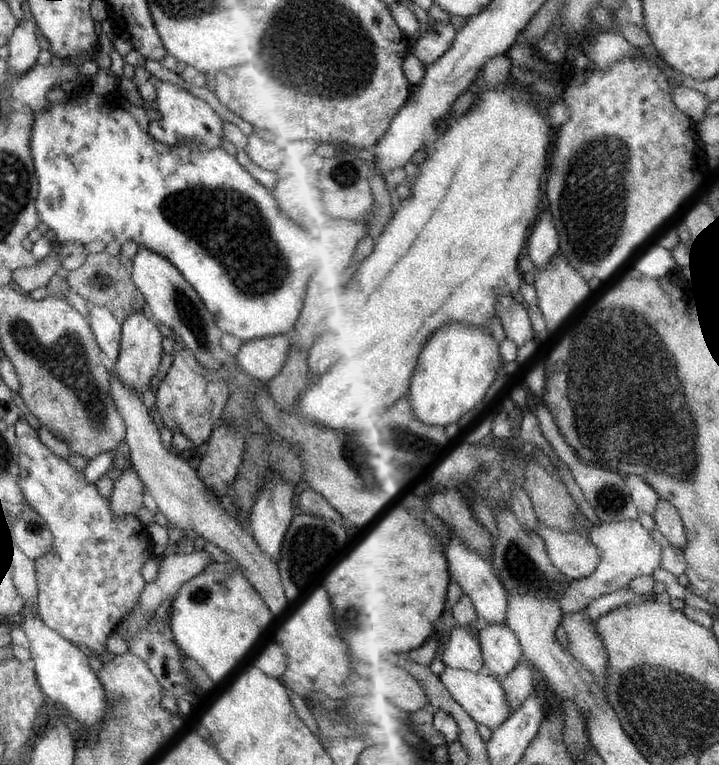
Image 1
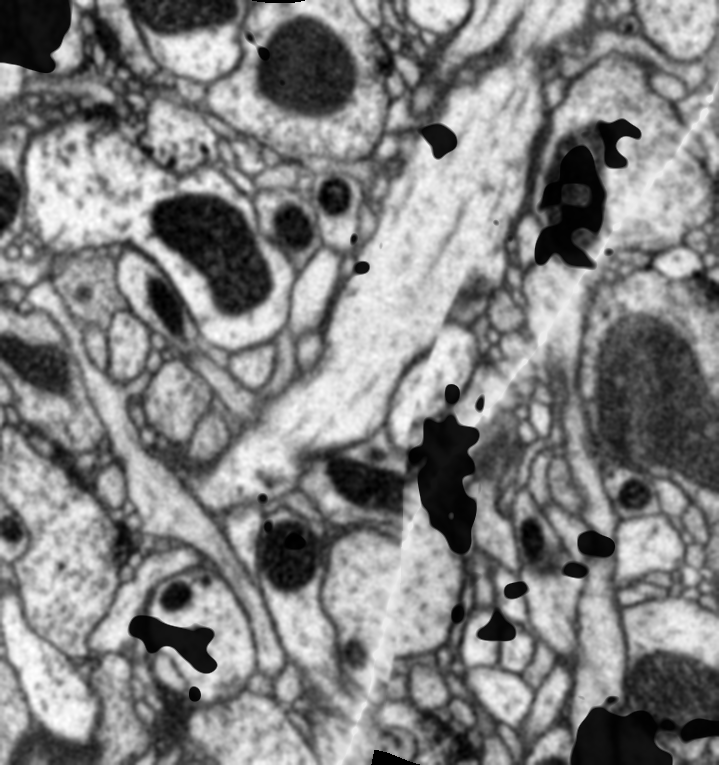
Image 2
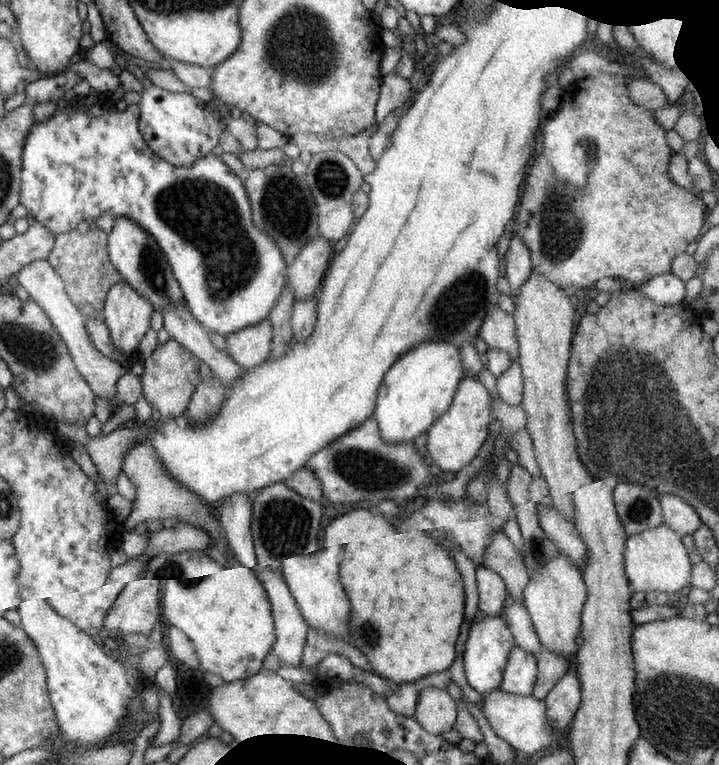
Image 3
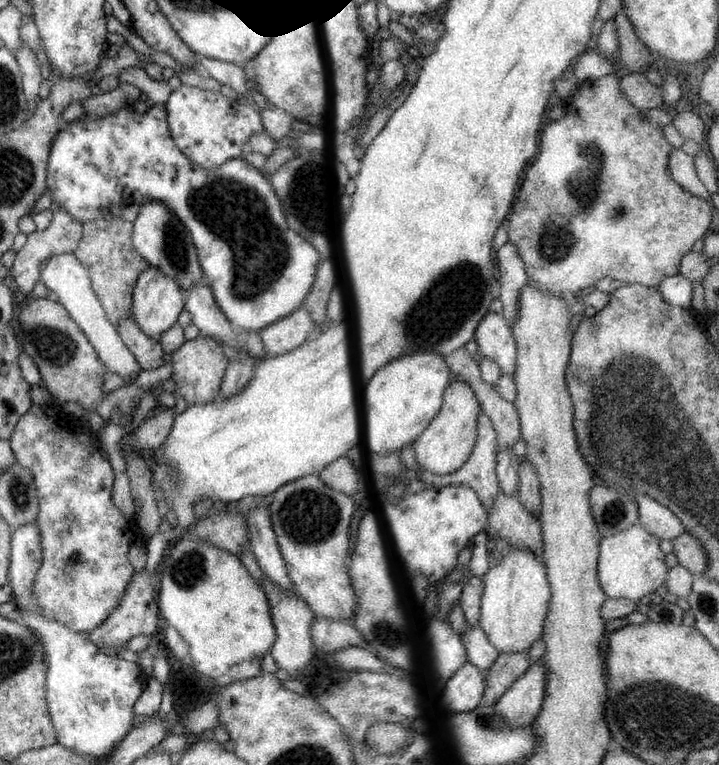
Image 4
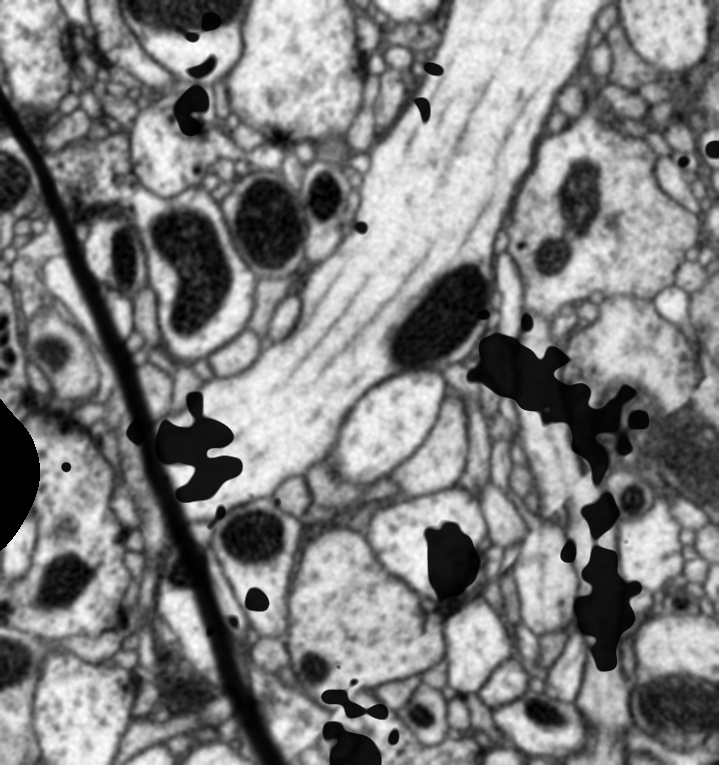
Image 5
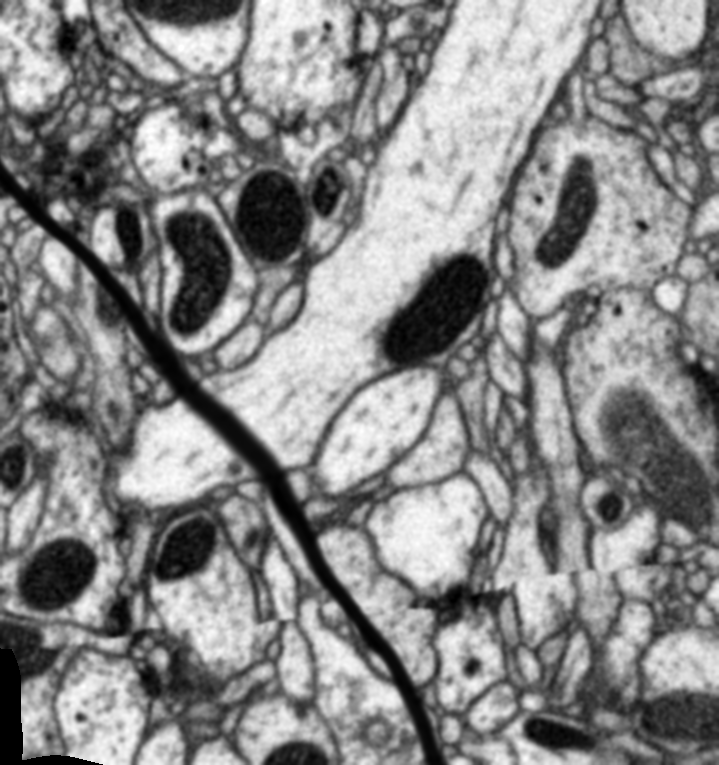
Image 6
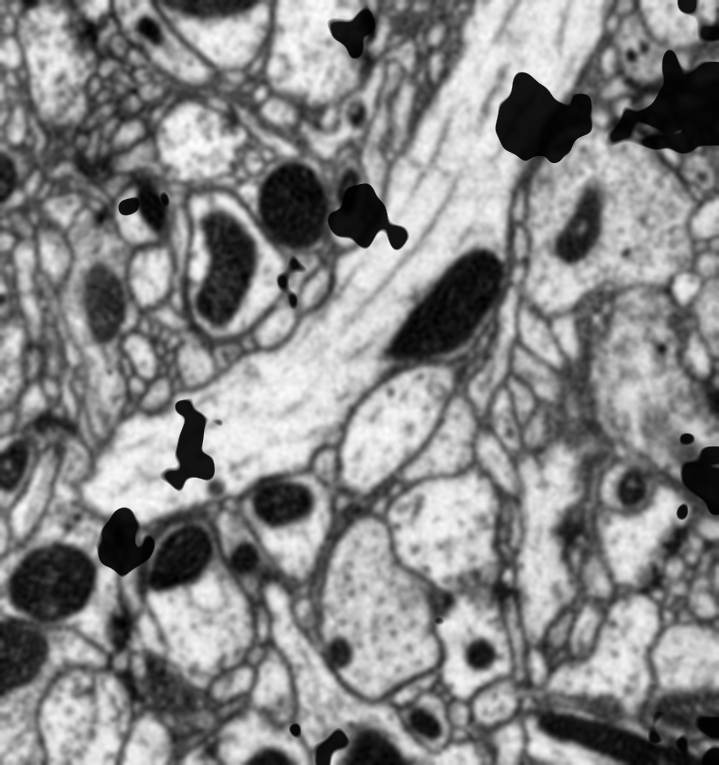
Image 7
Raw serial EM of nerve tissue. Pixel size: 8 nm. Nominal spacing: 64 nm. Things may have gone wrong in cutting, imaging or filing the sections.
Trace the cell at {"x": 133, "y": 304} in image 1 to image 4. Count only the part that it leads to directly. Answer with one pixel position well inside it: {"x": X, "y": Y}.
{"x": 106, "y": 248}

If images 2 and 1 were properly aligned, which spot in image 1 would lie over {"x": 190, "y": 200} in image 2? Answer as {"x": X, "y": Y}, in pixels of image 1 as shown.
{"x": 202, "y": 189}

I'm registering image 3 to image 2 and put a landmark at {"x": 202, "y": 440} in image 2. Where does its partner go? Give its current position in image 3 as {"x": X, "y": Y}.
{"x": 197, "y": 422}

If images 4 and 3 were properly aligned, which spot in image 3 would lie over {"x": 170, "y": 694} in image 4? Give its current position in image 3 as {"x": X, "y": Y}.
{"x": 172, "y": 693}

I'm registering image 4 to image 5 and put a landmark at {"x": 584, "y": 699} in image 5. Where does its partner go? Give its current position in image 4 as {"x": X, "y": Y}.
{"x": 553, "y": 712}

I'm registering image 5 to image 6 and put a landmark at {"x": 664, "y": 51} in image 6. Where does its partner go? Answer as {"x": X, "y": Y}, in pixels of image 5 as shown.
{"x": 664, "y": 61}

